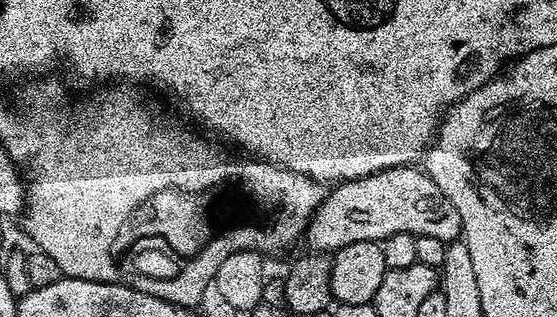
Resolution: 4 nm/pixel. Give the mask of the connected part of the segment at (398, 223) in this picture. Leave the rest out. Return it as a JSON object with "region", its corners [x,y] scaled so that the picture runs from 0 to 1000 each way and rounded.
{"region":[[[754,524],[704,527],[695,539],[682,539],[650,565],[627,565],[621,577],[603,580],[585,612],[573,659],[555,688],[544,732],[544,754],[555,763],[553,789],[557,795],[601,798],[623,773],[637,773],[637,760],[654,754],[682,760],[709,735],[788,748],[788,760],[795,760],[803,773],[829,751],[824,659],[817,659],[817,647],[810,647],[810,634],[803,634],[803,609],[795,609],[795,596],[788,596],[788,584],[781,584],[776,558]]]}

